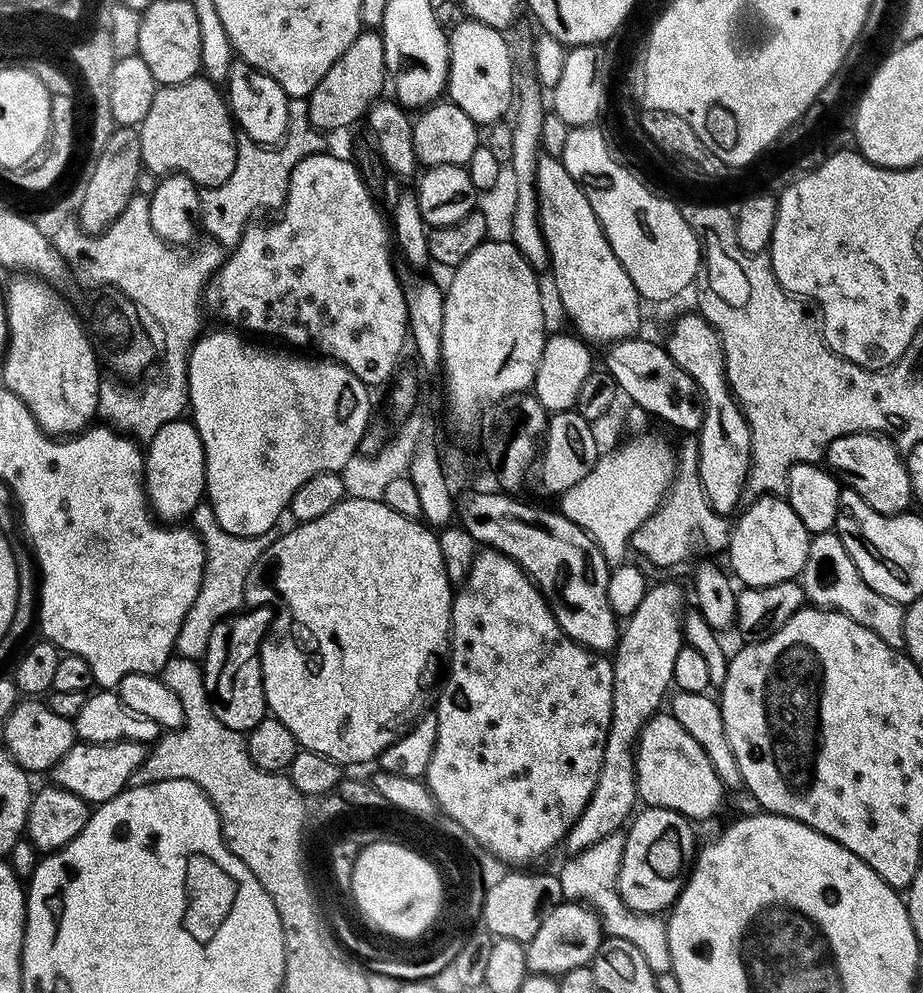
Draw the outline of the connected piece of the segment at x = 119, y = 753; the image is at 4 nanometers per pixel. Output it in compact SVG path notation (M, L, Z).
M123 740L121 744L77 742L50 770L51 783L70 790L70 794L78 794L89 805L99 806L129 787L132 775L144 765L145 759L145 745L133 740Z

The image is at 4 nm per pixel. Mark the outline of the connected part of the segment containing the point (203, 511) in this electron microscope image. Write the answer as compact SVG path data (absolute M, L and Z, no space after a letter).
M201 502L194 509L190 524L204 544L204 573L202 574L202 586L198 590L198 598L194 598L194 606L190 606L182 622L182 630L178 630L174 652L175 655L200 662L203 661L208 649L210 634L214 626L218 626L220 620L225 620L245 607L246 578L254 562L258 562L261 554L276 541L277 533L275 531L263 532L261 536L230 534L222 530L212 505L207 502Z

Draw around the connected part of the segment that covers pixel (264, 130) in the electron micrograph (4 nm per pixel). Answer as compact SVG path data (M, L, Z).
M239 58L233 59L228 79L226 81L226 103L229 113L238 125L239 131L247 139L255 144L276 146L289 135L288 128L288 104L290 97L284 93L282 86L270 74L250 66L246 61Z

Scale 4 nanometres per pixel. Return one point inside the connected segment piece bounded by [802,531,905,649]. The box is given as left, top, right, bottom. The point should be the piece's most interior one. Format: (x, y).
(830, 579)

